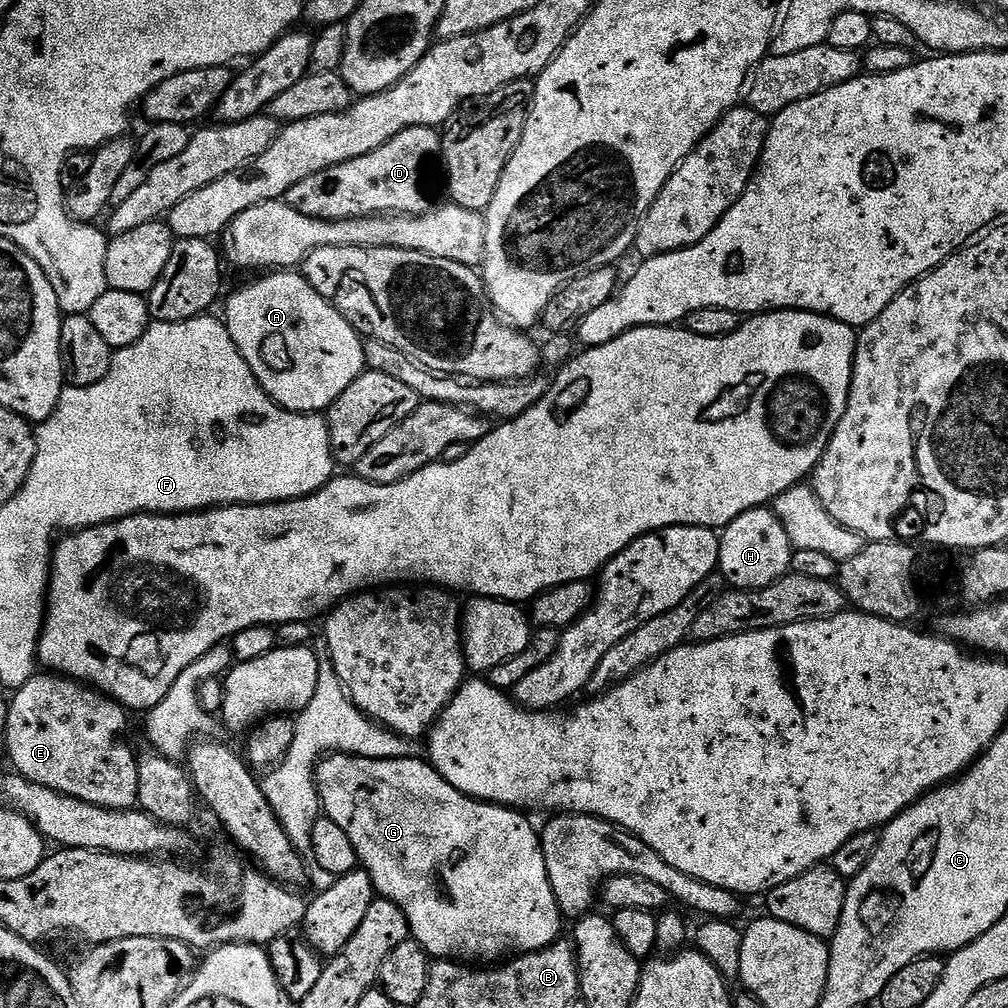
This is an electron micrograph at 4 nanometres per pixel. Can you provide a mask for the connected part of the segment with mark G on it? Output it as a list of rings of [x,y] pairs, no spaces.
[[[329,754],[316,765],[316,793],[320,796],[323,815],[350,838],[350,846],[354,846],[359,867],[370,874],[372,885],[383,899],[394,902],[406,914],[408,931],[414,939],[424,947],[429,957],[455,960],[457,962],[504,962],[509,958],[524,956],[527,952],[540,952],[546,946],[561,939],[560,920],[562,913],[554,898],[554,890],[550,886],[550,878],[546,874],[546,858],[542,854],[540,832],[532,829],[523,811],[506,808],[502,804],[488,804],[485,800],[476,800],[472,796],[462,794],[438,770],[433,768],[427,759],[416,760],[415,755],[406,758],[390,758],[375,760],[361,756],[345,756]]]

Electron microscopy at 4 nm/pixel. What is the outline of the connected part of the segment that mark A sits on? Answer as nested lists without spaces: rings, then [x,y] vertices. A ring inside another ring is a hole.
[[[276,270],[271,274],[264,274],[261,280],[256,280],[253,284],[248,284],[245,288],[240,288],[228,300],[228,305],[224,308],[222,319],[228,325],[228,333],[230,338],[234,338],[234,346],[238,346],[238,350],[242,354],[242,358],[246,358],[248,368],[254,374],[254,378],[259,382],[260,389],[280,408],[285,408],[288,412],[302,412],[305,414],[324,414],[328,408],[342,394],[342,390],[346,390],[346,386],[350,386],[350,382],[354,382],[360,375],[366,371],[364,362],[364,340],[361,333],[350,323],[340,311],[336,309],[326,298],[322,298],[322,294],[318,294],[318,290],[314,290],[314,286],[310,286],[310,282],[306,282],[306,278],[296,270]]]

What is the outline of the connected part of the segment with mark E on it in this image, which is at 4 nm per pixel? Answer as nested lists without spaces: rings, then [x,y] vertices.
[[[34,674],[11,693],[6,718],[6,734],[2,744],[8,751],[15,775],[26,778],[38,786],[96,804],[99,808],[132,810],[137,807],[136,765],[137,753],[132,753],[120,741],[120,731],[128,724],[129,713],[124,705],[108,699],[102,692],[59,674]]]

